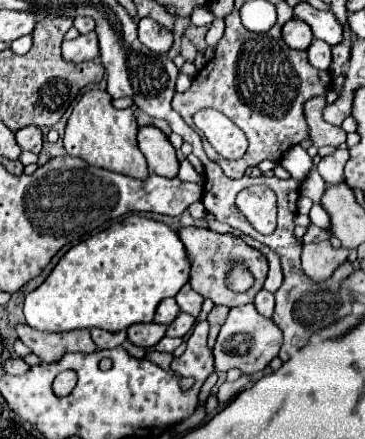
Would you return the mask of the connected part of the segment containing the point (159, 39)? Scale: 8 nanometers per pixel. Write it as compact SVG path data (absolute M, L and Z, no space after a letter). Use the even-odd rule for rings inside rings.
M148 17L138 21L138 39L154 53L168 53L172 47L172 33Z

